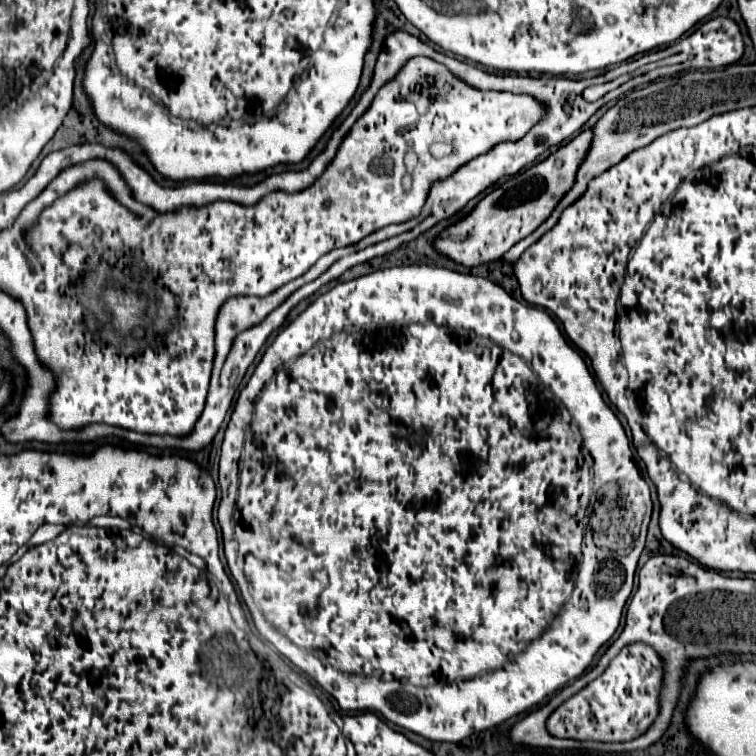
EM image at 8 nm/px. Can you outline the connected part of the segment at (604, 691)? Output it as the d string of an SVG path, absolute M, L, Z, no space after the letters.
M628 644L610 662L602 676L598 676L550 714L546 730L556 738L570 738L580 742L626 742L638 738L658 716L660 682L662 664L658 654L648 644Z

